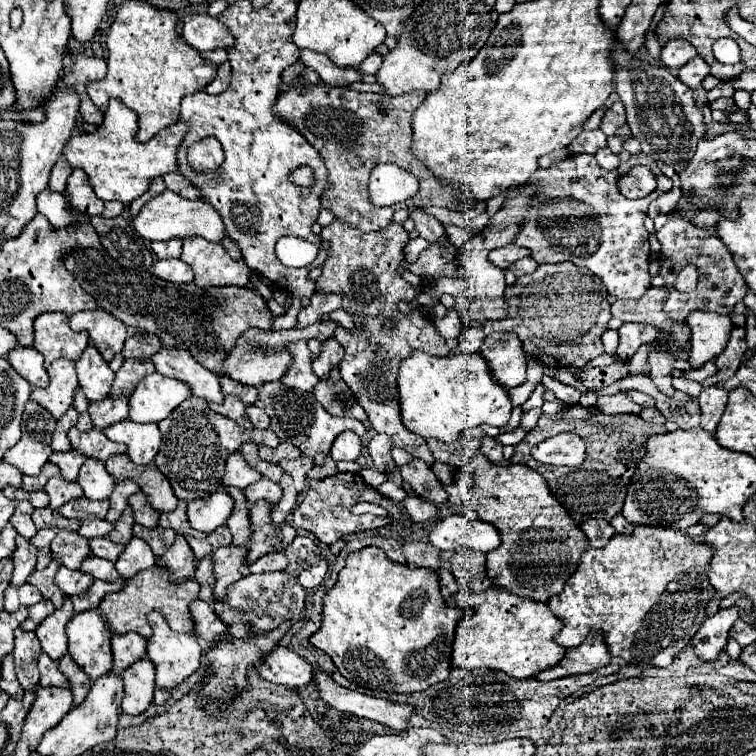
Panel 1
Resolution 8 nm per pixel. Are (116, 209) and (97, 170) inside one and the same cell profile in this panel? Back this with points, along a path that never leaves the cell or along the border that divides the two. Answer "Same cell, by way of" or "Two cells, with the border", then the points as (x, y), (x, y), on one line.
Two cells, with the border (74, 168), (81, 168), (85, 171), (89, 176), (91, 187), (93, 187), (95, 195), (99, 199), (106, 202), (117, 200), (124, 203), (127, 207)

